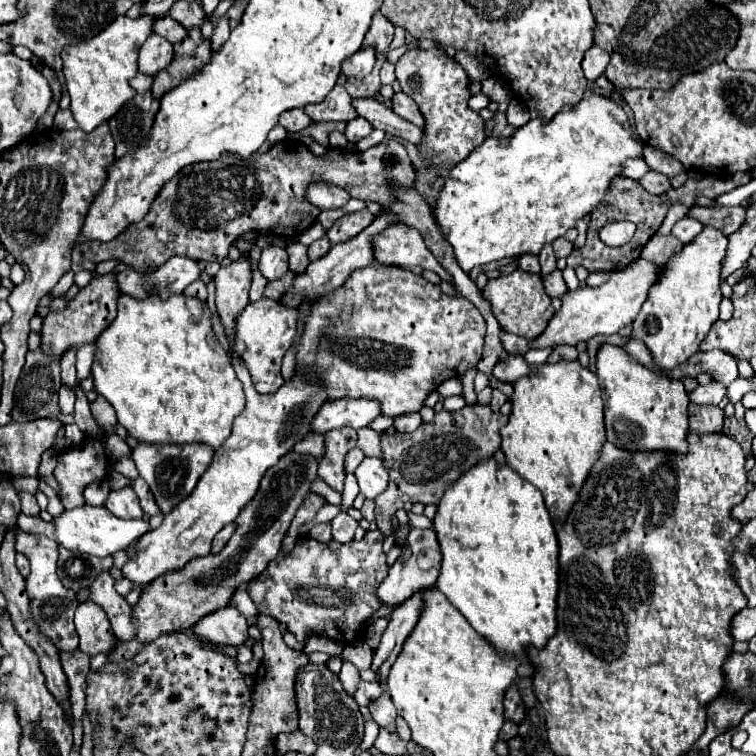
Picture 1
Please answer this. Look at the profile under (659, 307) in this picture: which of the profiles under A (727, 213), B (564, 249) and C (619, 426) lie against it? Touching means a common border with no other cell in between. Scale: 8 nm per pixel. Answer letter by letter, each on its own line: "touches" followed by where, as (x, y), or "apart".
A: touches (718, 229)
B: apart
C: touches (659, 375)

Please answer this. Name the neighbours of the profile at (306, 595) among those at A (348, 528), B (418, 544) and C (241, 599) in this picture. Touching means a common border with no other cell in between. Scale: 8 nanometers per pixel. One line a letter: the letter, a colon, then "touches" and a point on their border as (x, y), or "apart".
A: touches (341, 542)
B: touches (379, 586)
C: touches (251, 599)

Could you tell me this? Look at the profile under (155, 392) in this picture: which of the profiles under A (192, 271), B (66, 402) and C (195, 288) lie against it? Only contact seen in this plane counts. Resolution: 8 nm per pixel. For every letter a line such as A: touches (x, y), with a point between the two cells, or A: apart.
A: touches (150, 296)
B: apart
C: touches (193, 297)

